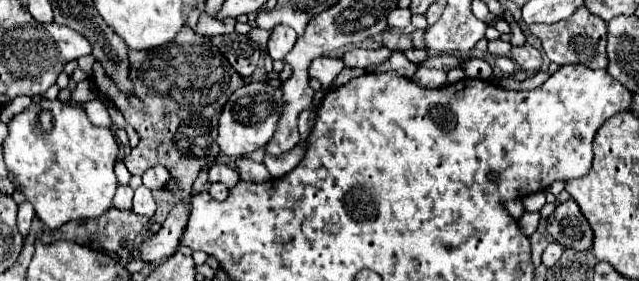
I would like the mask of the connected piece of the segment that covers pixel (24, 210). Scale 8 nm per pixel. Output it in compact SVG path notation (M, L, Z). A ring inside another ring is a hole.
M29 201L21 203L21 205L19 205L19 217L17 217L17 225L19 225L19 231L21 231L21 235L23 235L23 237L27 235L27 231L29 231L29 225L31 225L31 219L33 219L33 217L35 217L35 213L33 213L31 203L29 203Z

